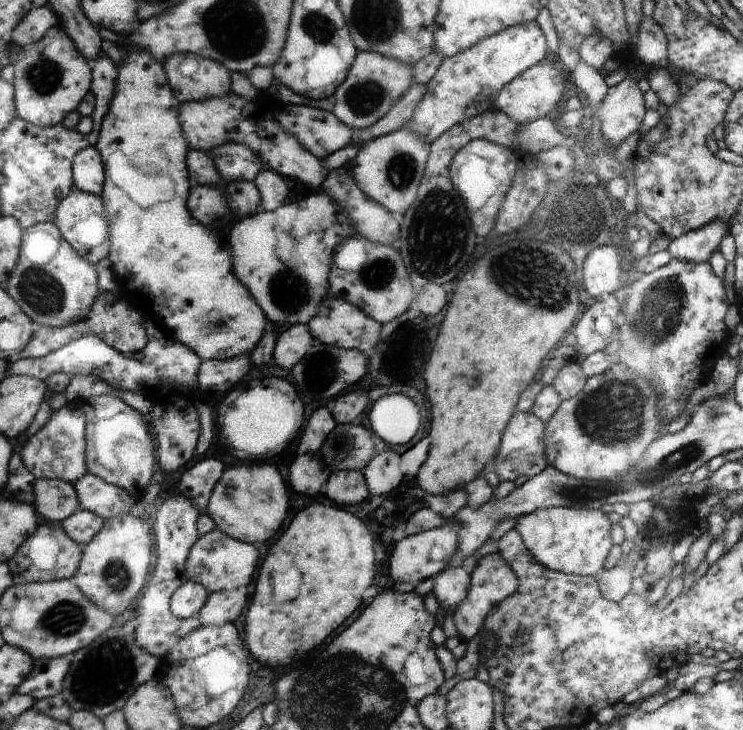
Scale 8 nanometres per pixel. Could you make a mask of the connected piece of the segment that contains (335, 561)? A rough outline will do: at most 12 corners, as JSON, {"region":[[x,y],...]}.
{"region":[[311,504],[269,550],[247,646],[289,666],[359,610],[373,532]]}

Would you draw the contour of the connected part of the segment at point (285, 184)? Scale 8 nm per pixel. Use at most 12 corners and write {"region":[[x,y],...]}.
{"region":[[271,168],[257,176],[263,208],[277,210],[287,200],[291,182]]}

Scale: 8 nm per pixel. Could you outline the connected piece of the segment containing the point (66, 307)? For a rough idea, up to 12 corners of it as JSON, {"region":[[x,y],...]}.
{"region":[[57,222],[25,232],[3,286],[37,328],[77,326],[97,266]]}

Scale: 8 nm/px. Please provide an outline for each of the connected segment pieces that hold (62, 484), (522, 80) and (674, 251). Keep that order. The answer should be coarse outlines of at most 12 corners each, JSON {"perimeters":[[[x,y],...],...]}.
{"perimeters":[[[65,480],[35,482],[35,510],[65,524],[81,510],[79,490]],[[547,62],[503,86],[495,110],[517,124],[545,118],[563,92]],[[705,224],[671,240],[673,260],[701,264],[719,250],[727,232]]]}

